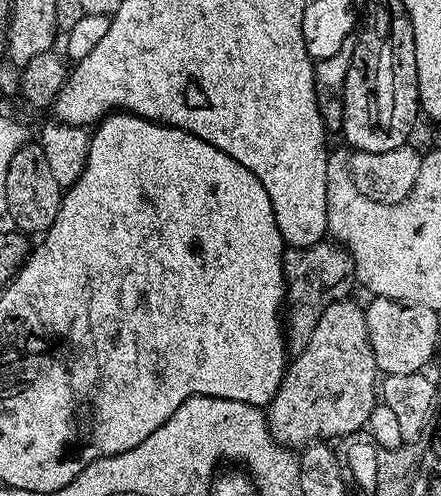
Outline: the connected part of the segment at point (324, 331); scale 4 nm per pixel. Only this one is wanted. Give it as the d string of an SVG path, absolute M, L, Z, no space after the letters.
M352 300L335 301L326 307L326 311L322 311L322 319L318 319L318 327L314 327L310 343L306 343L303 351L295 354L285 368L282 383L274 399L266 406L268 426L279 445L307 447L321 438L343 439L367 426L371 412L378 404L378 370L374 351L370 347L370 335L366 331L365 306Z

